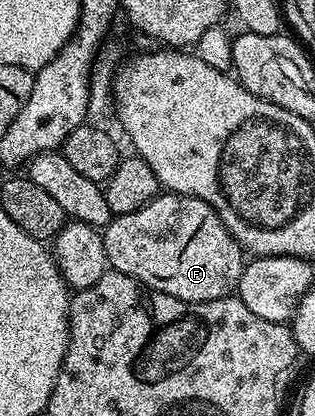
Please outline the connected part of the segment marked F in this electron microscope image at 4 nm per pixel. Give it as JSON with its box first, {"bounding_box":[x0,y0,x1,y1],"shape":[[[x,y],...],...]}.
{"bounding_box":[102,193,246,303],"shape":[[[161,193],[142,209],[113,217],[107,227],[103,228],[102,234],[111,270],[126,273],[126,277],[134,277],[150,289],[161,291],[170,297],[178,297],[187,303],[229,298],[236,290],[246,262],[244,248],[238,245],[226,225],[222,225],[216,210],[193,195]]]}

